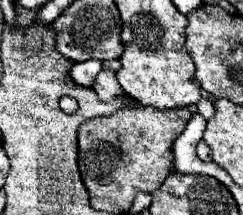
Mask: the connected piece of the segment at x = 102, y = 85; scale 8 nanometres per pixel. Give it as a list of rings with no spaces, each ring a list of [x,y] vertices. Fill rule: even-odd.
[[[102,71],[102,73],[98,73],[96,83],[94,83],[92,89],[98,93],[100,101],[104,101],[104,103],[112,101],[114,97],[126,97],[124,89],[120,89],[120,83],[116,81],[116,73],[114,71]]]

